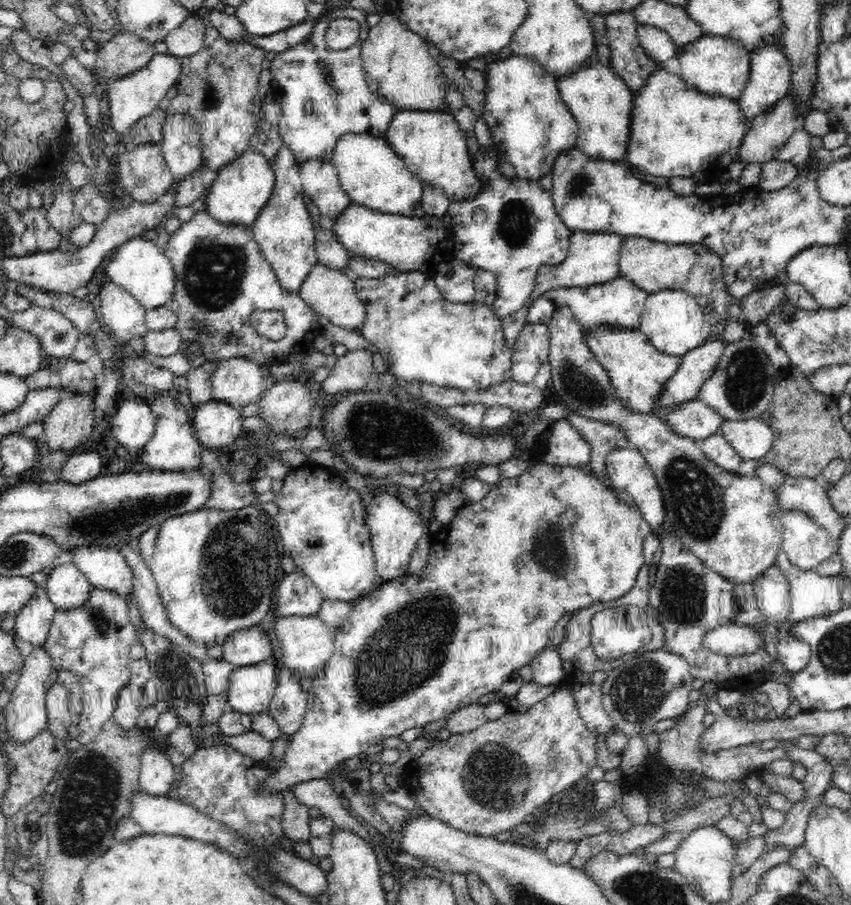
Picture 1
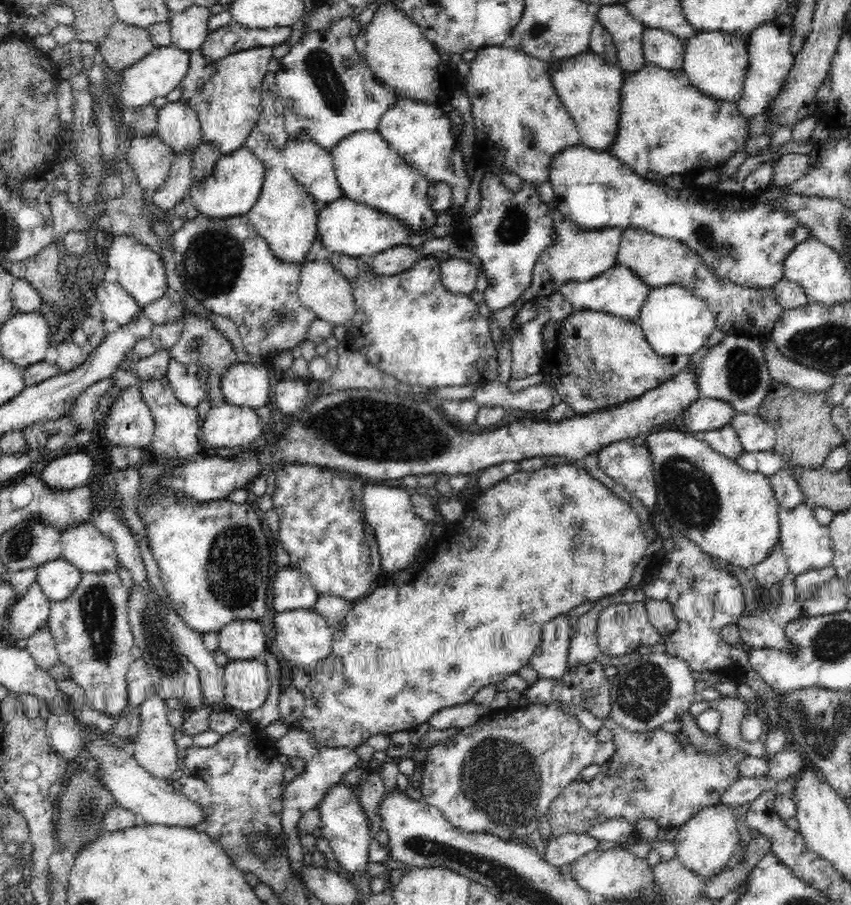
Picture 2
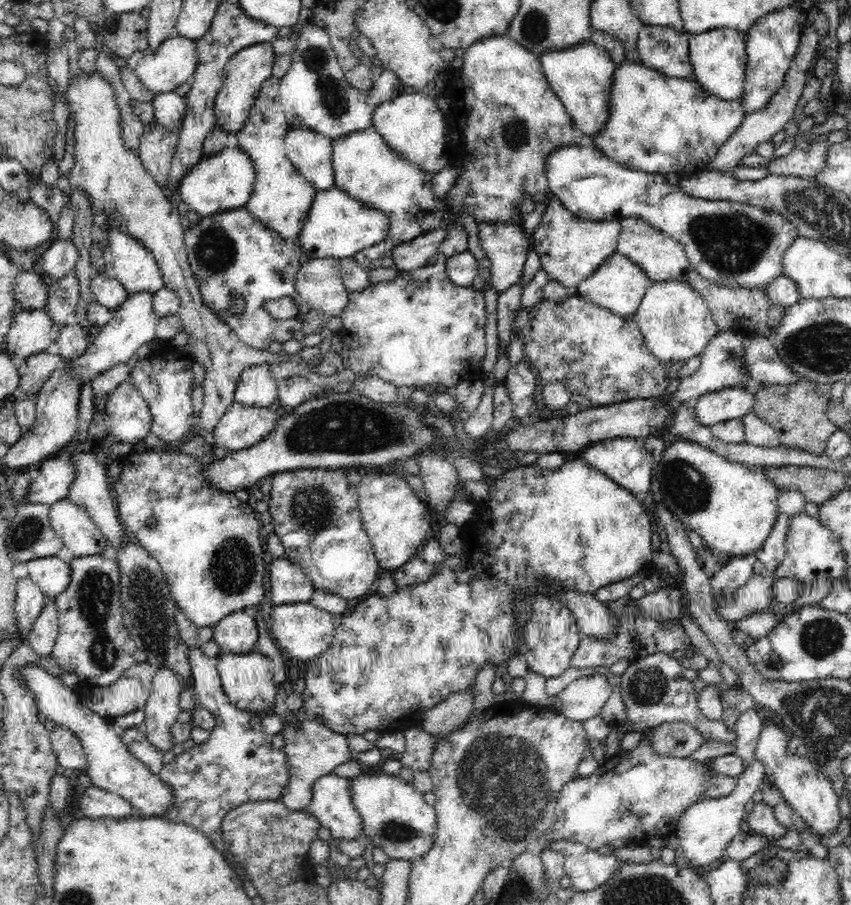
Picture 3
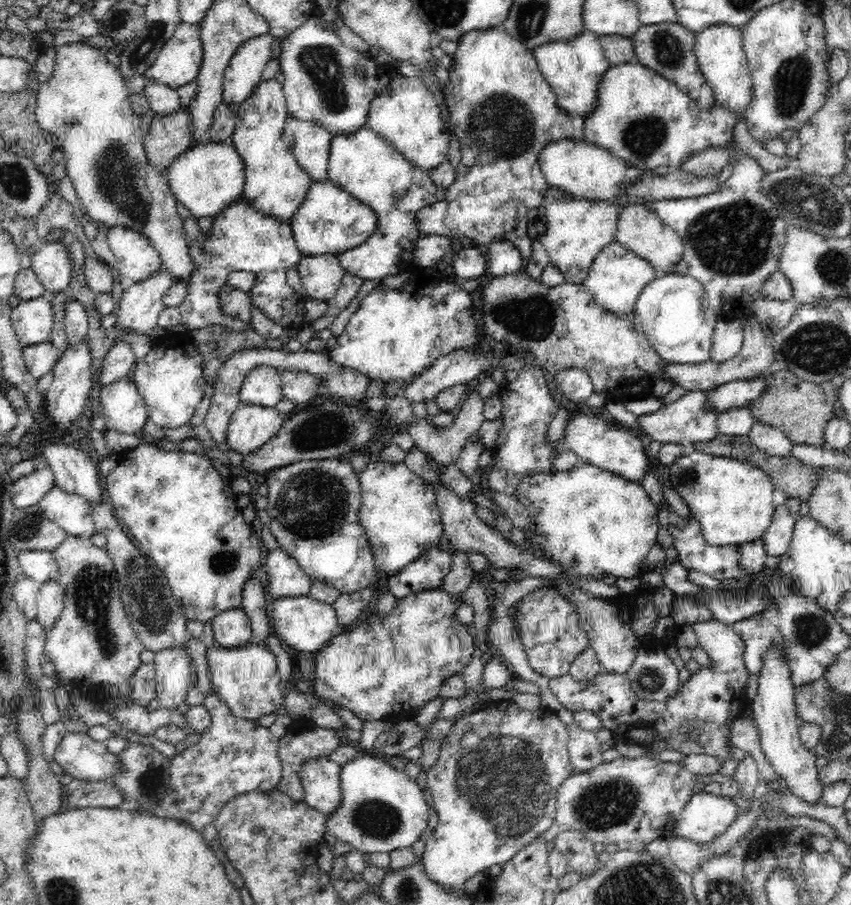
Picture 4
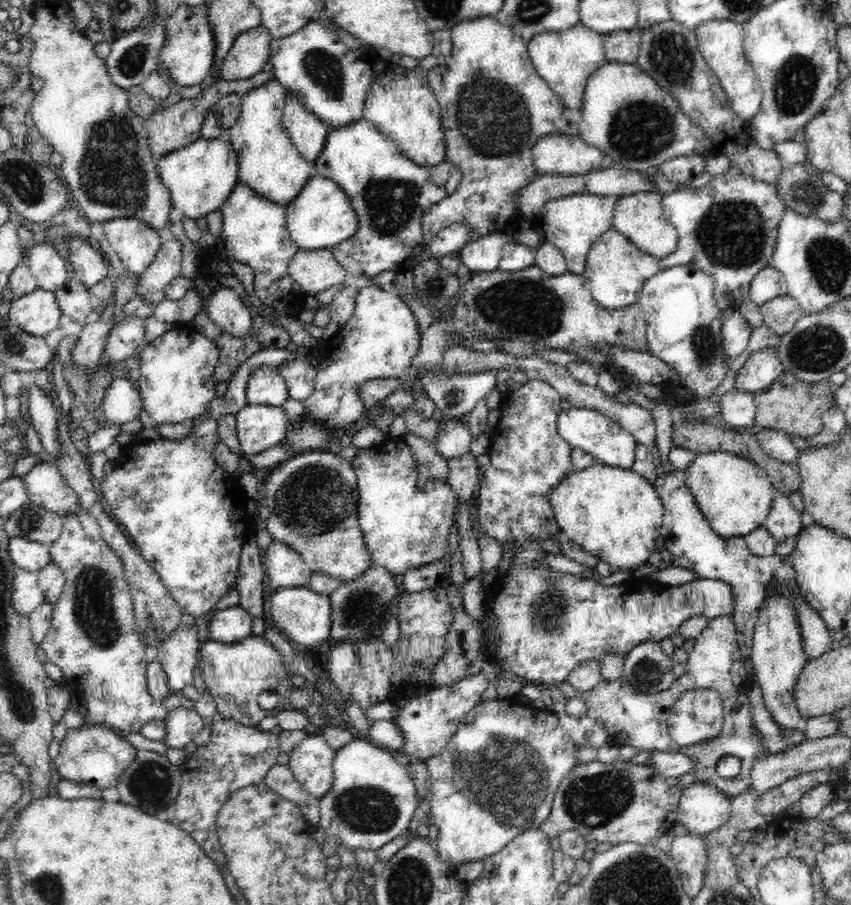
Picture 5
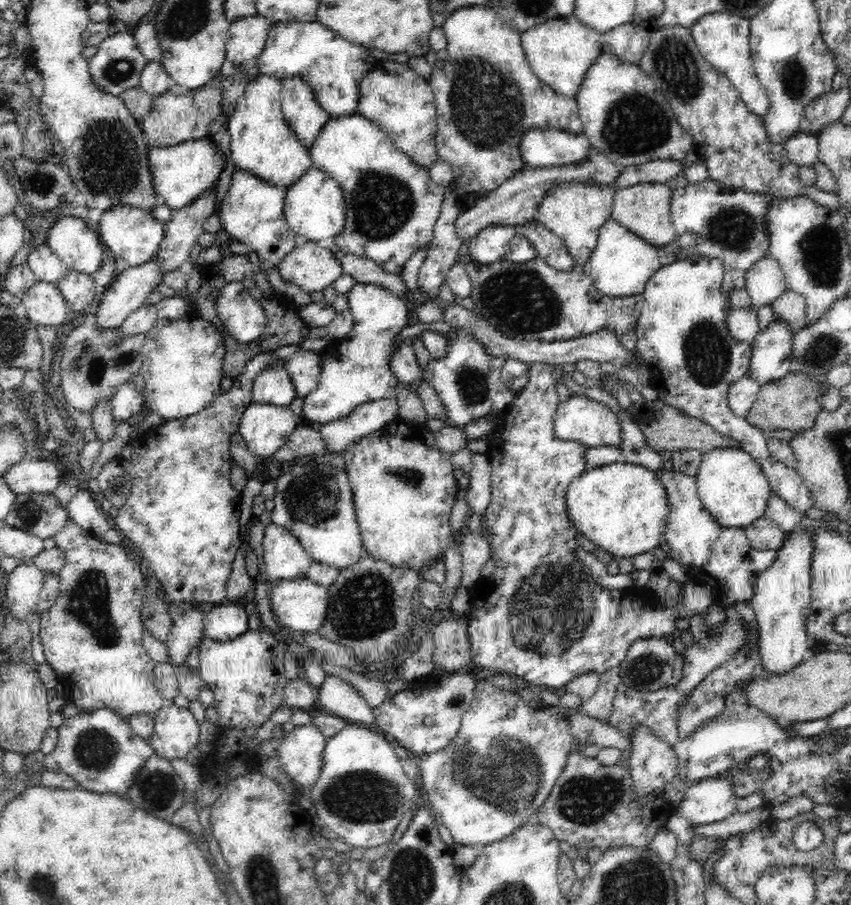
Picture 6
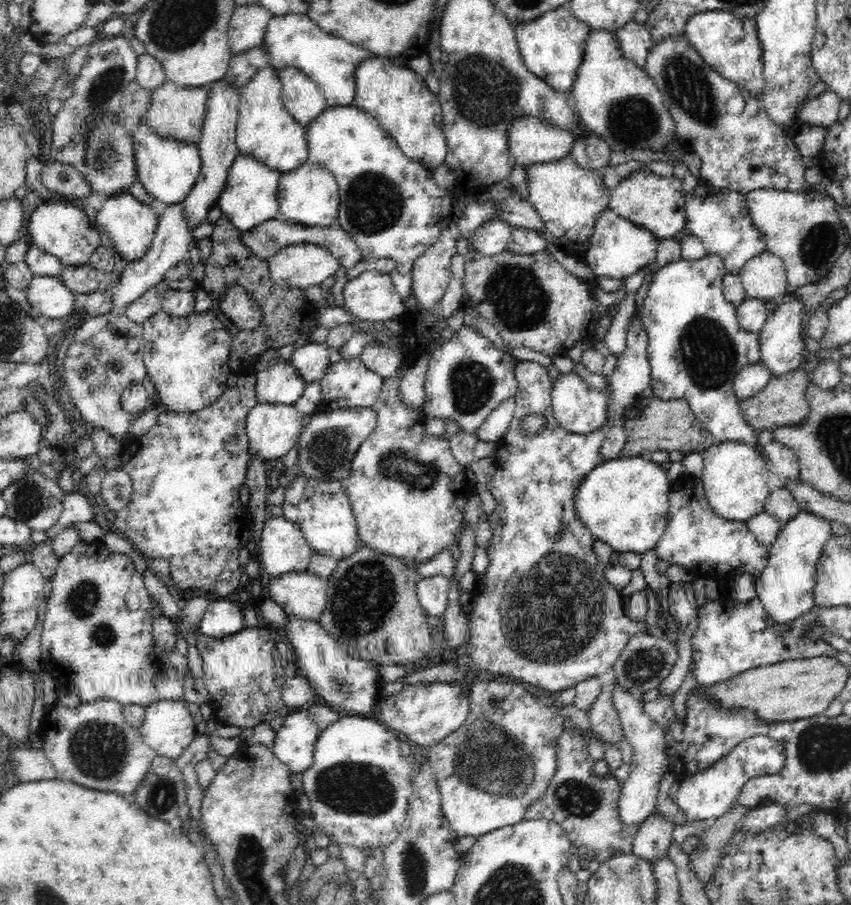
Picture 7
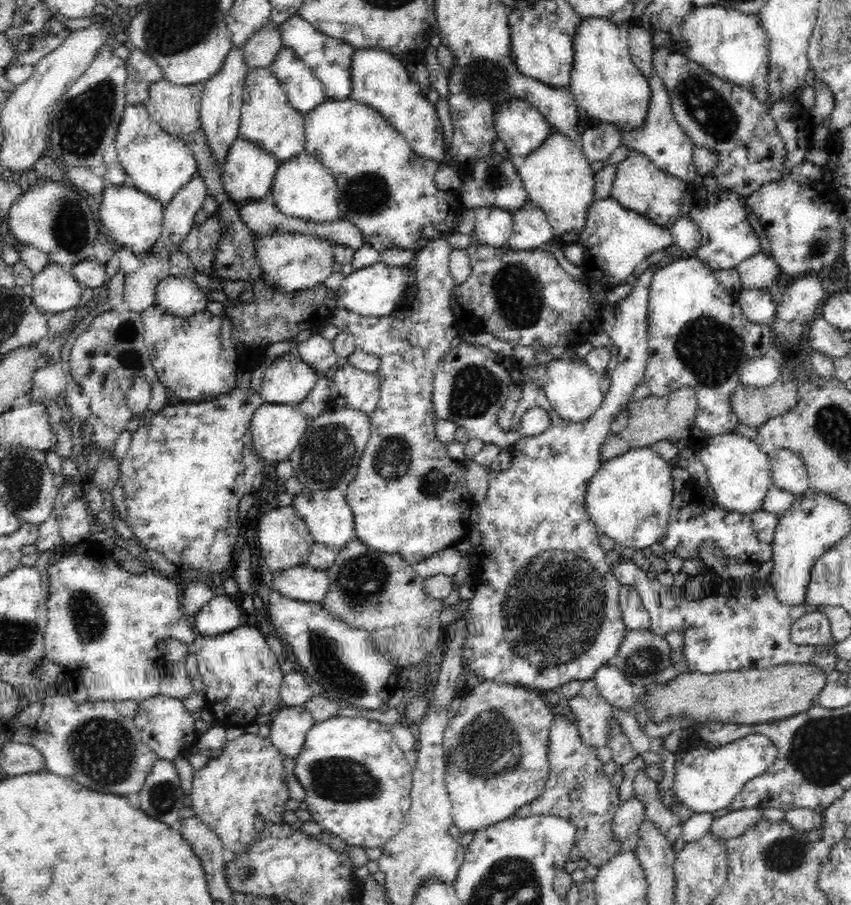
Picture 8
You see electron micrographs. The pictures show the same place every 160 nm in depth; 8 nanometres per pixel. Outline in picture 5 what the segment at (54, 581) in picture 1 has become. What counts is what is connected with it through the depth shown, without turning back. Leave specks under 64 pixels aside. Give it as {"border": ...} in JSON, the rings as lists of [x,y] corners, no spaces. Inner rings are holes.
{"border":[[[10,537],[7,549],[17,568],[38,573],[50,562],[50,547],[26,538]]]}

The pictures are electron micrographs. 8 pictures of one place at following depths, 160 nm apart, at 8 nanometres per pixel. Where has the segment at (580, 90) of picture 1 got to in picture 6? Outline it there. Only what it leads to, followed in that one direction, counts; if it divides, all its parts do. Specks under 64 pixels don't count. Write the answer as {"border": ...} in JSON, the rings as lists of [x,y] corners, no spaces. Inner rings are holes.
{"border":[[[574,14],[564,16],[560,18],[560,20],[552,18],[552,20],[546,20],[544,23],[537,24],[536,26],[521,32],[520,38],[523,51],[527,56],[527,61],[534,71],[534,74],[546,84],[546,86],[554,89],[554,92],[567,97],[576,96],[576,93],[584,80],[586,71],[590,68],[591,64],[594,64],[594,61],[598,56],[601,55],[604,40],[602,33],[587,27],[584,23],[580,23]]]}

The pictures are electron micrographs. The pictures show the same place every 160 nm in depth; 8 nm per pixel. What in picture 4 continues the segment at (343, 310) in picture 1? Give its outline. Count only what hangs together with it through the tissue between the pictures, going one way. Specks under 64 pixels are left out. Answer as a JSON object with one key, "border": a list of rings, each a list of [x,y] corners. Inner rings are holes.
{"border":[[[335,254],[303,255],[297,263],[297,270],[306,289],[305,296],[326,302],[334,296],[347,273]]]}

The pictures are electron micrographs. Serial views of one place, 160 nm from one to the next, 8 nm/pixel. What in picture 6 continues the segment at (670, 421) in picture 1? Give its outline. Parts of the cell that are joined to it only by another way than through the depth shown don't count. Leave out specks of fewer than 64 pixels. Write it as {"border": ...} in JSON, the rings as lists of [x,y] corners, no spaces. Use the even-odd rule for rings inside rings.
{"border":[[[776,319],[751,342],[752,357],[748,375],[761,386],[775,382],[791,372],[793,334],[786,321]]]}

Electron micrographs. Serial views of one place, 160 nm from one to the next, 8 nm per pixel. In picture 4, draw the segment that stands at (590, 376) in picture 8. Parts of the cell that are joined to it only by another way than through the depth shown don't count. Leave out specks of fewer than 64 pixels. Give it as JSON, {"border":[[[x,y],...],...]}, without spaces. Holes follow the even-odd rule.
{"border":[[[600,411],[572,416],[556,448],[562,451],[572,451],[580,457],[583,463],[616,473],[636,483],[641,482],[642,476],[646,474],[650,466],[650,459],[646,455],[649,448],[646,439],[626,427],[620,429],[607,424]]]}

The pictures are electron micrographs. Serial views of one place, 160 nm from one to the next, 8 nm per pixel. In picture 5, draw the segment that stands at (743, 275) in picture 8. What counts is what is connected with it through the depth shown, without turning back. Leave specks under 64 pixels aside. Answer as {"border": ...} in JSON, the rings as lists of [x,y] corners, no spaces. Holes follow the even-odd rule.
{"border":[[[770,265],[758,271],[749,284],[749,299],[758,306],[786,293],[787,284],[784,276]]]}

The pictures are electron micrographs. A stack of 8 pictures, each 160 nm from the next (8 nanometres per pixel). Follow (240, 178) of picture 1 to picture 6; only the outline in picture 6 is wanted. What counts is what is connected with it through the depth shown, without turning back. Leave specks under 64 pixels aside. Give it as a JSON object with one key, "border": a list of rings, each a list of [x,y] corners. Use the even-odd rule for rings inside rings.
{"border":[[[210,138],[189,140],[168,148],[148,147],[148,165],[152,173],[154,192],[174,211],[186,207],[199,194],[216,185],[225,169],[224,154]]]}

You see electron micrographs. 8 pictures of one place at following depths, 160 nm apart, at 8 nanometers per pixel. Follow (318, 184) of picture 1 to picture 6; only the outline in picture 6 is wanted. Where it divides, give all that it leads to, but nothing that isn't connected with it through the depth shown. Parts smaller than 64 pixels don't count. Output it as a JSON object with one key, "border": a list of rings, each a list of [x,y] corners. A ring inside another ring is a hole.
{"border":[[[300,77],[281,79],[281,109],[307,150],[331,119],[316,100],[314,89]]]}

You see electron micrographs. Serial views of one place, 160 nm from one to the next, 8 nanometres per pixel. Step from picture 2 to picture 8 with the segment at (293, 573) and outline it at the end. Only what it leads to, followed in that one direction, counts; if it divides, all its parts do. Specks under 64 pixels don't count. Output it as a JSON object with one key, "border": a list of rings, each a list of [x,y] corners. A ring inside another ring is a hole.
{"border":[[[292,506],[287,508],[276,508],[257,516],[260,518],[258,525],[258,540],[260,543],[261,557],[265,560],[271,573],[277,573],[298,565],[306,564],[310,547],[315,543],[310,535],[306,523],[296,516]]]}

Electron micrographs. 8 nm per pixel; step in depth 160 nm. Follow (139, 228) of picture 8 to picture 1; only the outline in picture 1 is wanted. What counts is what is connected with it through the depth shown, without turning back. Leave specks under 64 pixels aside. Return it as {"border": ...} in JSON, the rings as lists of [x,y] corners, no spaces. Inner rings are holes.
{"border":[[[140,236],[124,241],[112,253],[105,271],[112,282],[128,291],[147,311],[164,307],[172,298],[176,275],[171,260],[160,252],[155,240],[144,240]]]}

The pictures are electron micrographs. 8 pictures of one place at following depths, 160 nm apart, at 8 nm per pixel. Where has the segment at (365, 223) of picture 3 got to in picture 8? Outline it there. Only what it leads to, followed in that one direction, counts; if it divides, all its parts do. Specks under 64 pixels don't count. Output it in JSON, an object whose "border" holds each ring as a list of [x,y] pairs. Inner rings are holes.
{"border":[[[300,152],[292,160],[279,163],[273,178],[271,195],[278,210],[295,219],[322,224],[341,218],[335,176],[310,152]]]}

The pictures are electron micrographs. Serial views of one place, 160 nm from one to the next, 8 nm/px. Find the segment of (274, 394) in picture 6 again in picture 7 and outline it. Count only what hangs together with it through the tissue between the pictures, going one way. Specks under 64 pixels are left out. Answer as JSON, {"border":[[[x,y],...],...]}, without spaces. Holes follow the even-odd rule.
{"border":[[[275,358],[266,370],[258,372],[255,394],[258,403],[294,405],[307,383],[284,358]]]}

